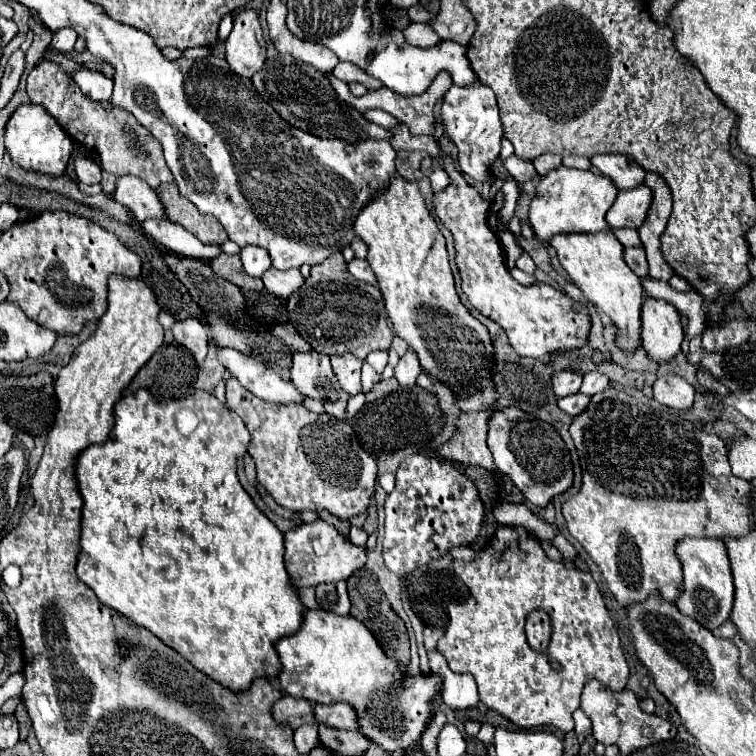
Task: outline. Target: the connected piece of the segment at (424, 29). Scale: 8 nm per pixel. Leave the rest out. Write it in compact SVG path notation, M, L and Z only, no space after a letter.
M410 23L410 27L406 31L402 31L404 37L408 39L408 43L418 45L418 47L432 47L440 41L440 37L436 35L436 31L430 25L420 25L420 23Z

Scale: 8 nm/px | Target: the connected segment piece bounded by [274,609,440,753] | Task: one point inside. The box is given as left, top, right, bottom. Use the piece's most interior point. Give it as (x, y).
(330, 658)

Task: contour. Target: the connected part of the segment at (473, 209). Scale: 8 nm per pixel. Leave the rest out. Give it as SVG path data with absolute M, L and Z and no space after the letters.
M442 155L440 165L448 173L450 183L440 193L434 193L434 215L454 237L462 291L470 305L498 323L506 331L514 351L522 357L548 363L552 351L582 347L590 331L590 317L586 307L546 283L534 283L530 287L520 285L504 265L498 235L488 225L492 203L484 199L470 183L466 183L464 173L456 167L456 161L450 155Z

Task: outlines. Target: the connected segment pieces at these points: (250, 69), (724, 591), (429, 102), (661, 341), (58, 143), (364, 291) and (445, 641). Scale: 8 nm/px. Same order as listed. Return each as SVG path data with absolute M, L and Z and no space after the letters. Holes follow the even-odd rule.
M244 9L234 17L234 29L224 43L226 61L240 77L252 77L266 63L266 41L258 15L252 9Z
M682 539L676 543L676 557L682 563L682 589L676 605L684 615L690 615L706 629L716 629L730 619L734 607L734 583L722 539Z
M440 73L440 75L436 77L436 81L430 85L430 89L428 89L424 95L418 95L418 97L400 97L400 95L396 95L394 91L390 91L388 87L384 87L384 89L380 89L380 91L368 91L364 97L354 97L354 95L348 91L348 87L344 85L344 81L336 79L334 75L330 75L330 83L332 83L332 87L334 87L336 93L338 93L338 97L340 97L344 103L356 107L358 111L366 111L366 109L372 109L372 107L384 109L384 111L388 111L390 115L394 115L400 123L404 123L414 137L418 137L418 135L434 135L434 105L436 105L438 99L442 99L444 93L450 89L452 79L450 79L446 73Z
M646 297L642 303L642 345L650 359L670 361L682 345L682 321L674 305L664 299Z
M20 105L8 125L6 125L6 149L16 165L28 171L46 173L52 177L58 177L64 173L64 157L70 157L72 151L72 139L70 135L58 127L56 119L44 111L40 105Z
M342 253L330 255L320 265L312 267L306 283L288 299L290 323L310 343L310 347L324 355L352 353L366 359L370 351L386 351L392 343L392 331L386 323L386 309L378 287L350 277Z
M502 527L496 531L496 541L472 563L454 561L454 573L470 589L470 597L460 605L450 605L450 625L438 641L438 651L446 657L454 673L470 673L478 683L480 701L508 717L514 725L532 729L538 725L554 725L560 731L572 731L572 713L580 707L580 693L588 679L598 679L612 691L622 691L628 681L628 665L620 647L620 637L604 607L602 595L590 573L568 569L550 561L534 539L522 527ZM542 609L552 621L552 635L546 651L536 651L528 645L524 633L526 615Z

